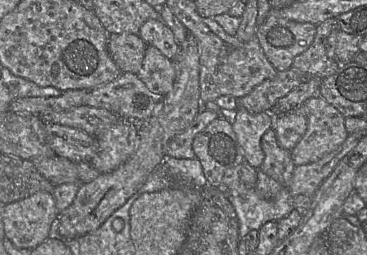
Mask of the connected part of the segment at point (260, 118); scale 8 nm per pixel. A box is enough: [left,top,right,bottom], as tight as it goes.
[231,108,272,169]

